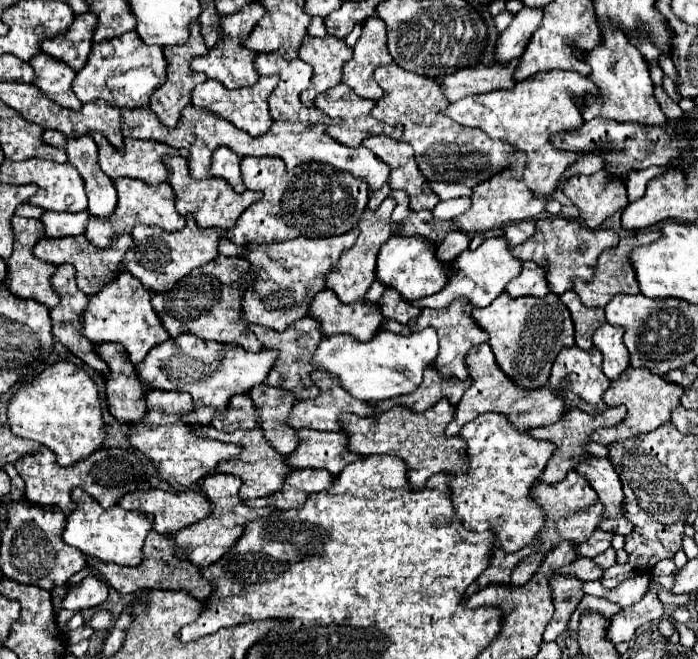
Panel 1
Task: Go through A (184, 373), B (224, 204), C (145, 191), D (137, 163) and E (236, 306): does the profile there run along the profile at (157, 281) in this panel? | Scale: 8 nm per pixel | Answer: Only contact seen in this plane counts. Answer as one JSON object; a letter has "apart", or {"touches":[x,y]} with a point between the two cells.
{"A":"apart","B":{"touches":[204,227]},"C":{"touches":[160,227]},"D":"apart","E":{"touches":[186,275]}}

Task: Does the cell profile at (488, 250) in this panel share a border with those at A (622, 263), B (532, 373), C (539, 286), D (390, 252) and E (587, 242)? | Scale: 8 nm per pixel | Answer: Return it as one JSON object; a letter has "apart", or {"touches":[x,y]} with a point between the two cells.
{"A":"apart","B":{"touches":[491,302]},"C":{"touches":[514,277]},"D":{"touches":[444,285]},"E":{"touches":[516,255]}}

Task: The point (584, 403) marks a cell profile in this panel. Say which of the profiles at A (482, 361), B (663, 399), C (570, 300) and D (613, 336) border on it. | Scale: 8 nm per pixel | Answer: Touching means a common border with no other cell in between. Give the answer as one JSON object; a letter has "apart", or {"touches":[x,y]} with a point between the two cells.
{"A":{"touches":[562,392]},"B":{"touches":[604,393]},"C":{"touches":[583,348]},"D":{"touches":[602,362]}}

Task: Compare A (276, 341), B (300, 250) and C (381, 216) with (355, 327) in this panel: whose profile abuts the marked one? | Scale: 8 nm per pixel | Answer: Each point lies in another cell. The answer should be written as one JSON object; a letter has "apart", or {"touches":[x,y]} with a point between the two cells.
{"A":{"touches":[320,323]},"B":{"touches":[312,300]},"C":{"touches":[340,299]}}

